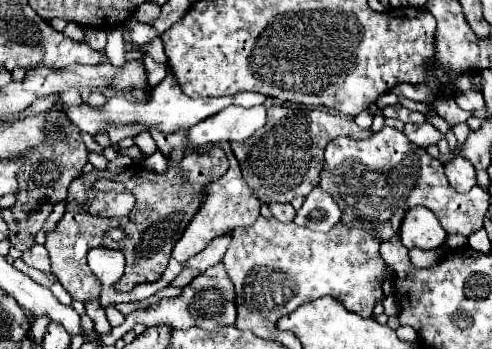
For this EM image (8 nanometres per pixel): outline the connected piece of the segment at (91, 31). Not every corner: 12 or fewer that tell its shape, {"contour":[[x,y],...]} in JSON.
{"contour":[[85,27],[85,42],[94,50],[103,51],[106,32]]}

